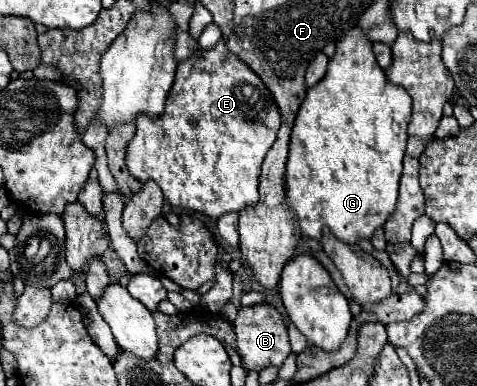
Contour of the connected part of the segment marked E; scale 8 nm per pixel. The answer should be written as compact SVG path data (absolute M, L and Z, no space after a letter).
M218 41L212 49L198 49L190 59L178 63L176 79L160 117L148 119L146 115L140 115L136 121L136 135L132 143L128 143L126 167L140 183L154 181L172 207L196 211L218 221L226 213L238 213L256 205L260 165L276 141L278 129L280 109L268 87L224 45L224 41Z

